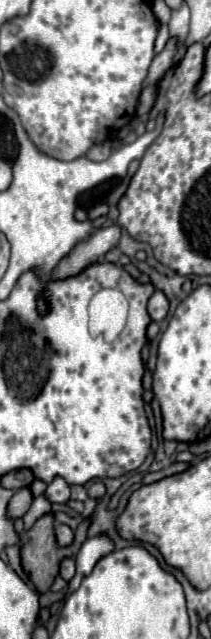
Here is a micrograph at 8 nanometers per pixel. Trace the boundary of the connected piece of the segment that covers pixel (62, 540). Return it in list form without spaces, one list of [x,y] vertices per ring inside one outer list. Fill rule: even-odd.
[[[57,525],[55,533],[57,533],[57,543],[59,543],[61,547],[67,547],[67,545],[73,543],[73,531],[71,531],[67,525]]]

